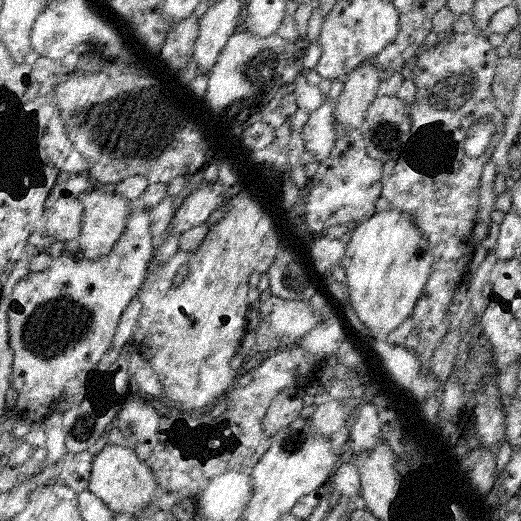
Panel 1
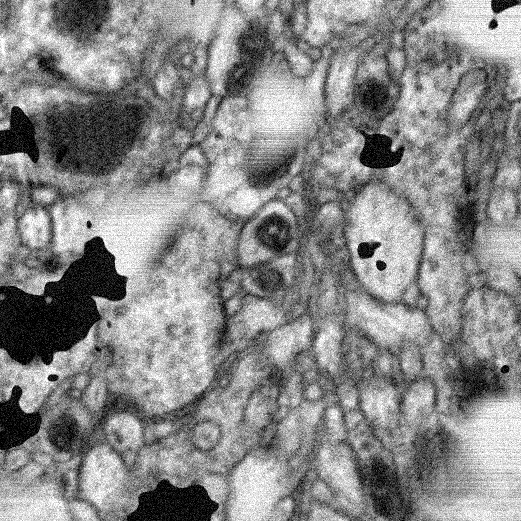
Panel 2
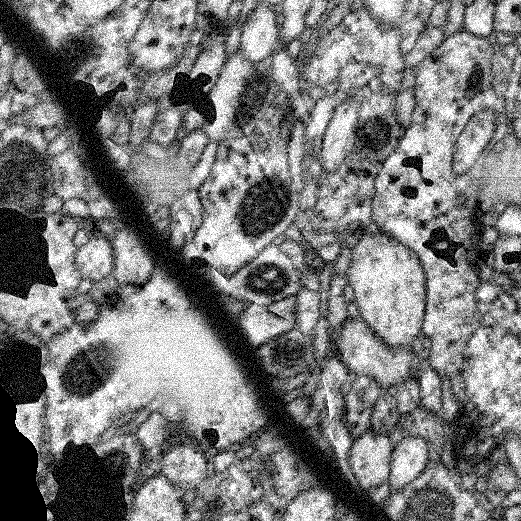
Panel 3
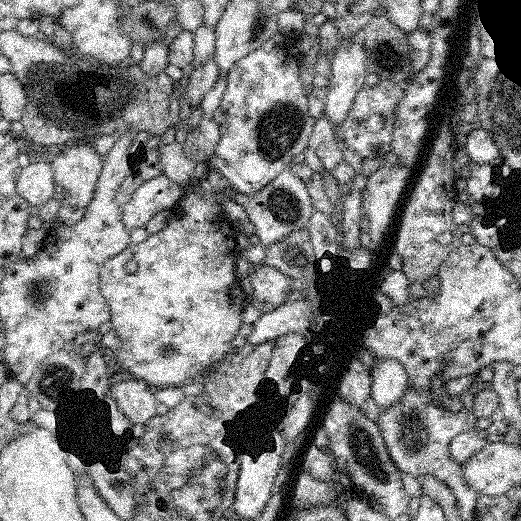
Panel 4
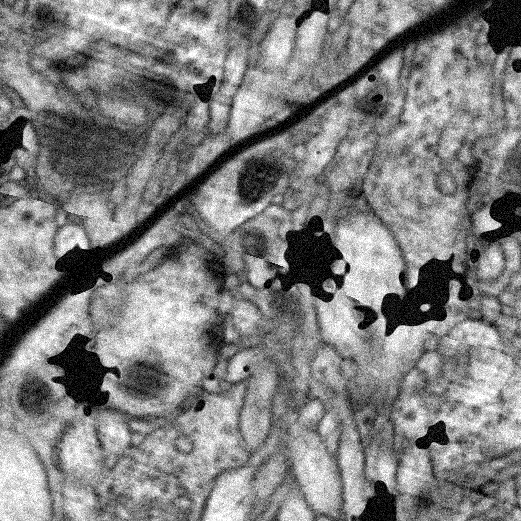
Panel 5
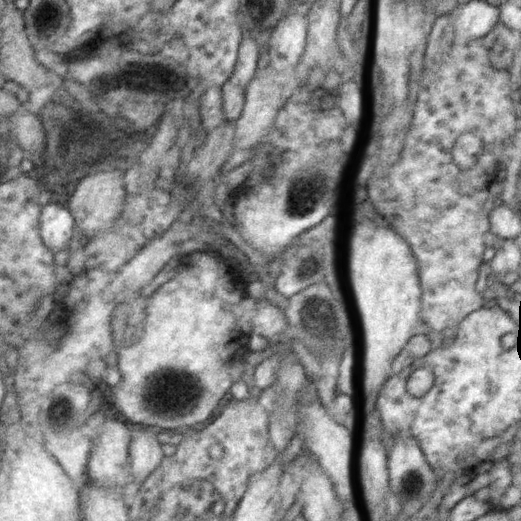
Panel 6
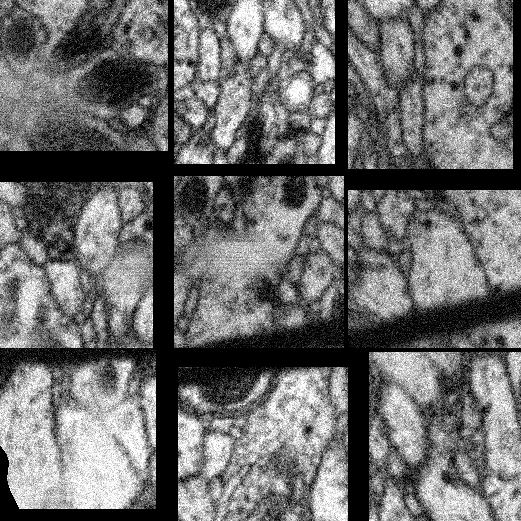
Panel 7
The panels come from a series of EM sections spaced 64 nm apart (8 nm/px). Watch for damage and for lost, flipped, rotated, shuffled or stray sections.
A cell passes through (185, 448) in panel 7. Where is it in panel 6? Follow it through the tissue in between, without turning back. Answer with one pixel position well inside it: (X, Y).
(111, 468)

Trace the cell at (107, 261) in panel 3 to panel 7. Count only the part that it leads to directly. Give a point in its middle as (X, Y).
(65, 279)

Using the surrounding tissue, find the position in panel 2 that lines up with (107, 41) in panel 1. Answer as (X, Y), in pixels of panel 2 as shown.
(56, 58)

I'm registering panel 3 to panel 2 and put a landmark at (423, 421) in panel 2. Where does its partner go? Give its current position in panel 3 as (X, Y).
(413, 470)

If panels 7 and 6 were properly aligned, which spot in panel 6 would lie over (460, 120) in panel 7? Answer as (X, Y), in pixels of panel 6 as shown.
(438, 178)

